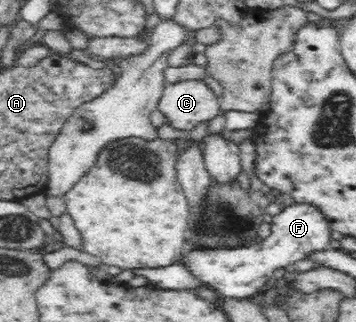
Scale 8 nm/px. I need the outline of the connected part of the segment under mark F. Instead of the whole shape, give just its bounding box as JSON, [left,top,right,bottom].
[181,204,331,301]

